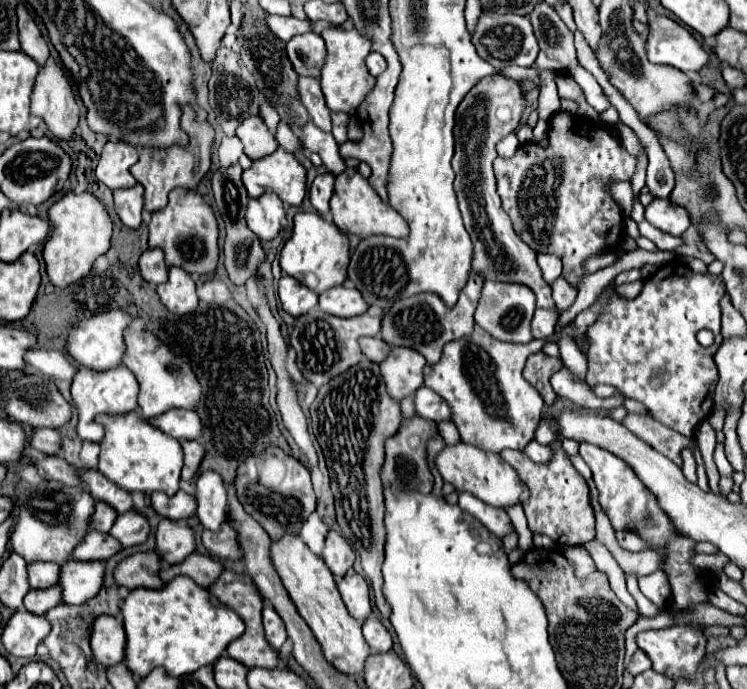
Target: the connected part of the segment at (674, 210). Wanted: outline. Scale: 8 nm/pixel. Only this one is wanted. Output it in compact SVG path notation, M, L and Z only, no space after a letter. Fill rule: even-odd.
M653 198L645 208L645 220L671 236L681 236L691 226L687 210L673 204L669 198Z

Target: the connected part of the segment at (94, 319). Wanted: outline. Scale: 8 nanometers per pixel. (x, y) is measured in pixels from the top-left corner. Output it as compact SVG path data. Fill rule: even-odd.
M109 310L103 314L95 314L87 320L81 320L75 324L69 332L69 342L67 342L67 352L83 366L83 368L93 368L93 370L109 370L121 364L121 358L125 354L125 330L131 326L133 318L121 310Z

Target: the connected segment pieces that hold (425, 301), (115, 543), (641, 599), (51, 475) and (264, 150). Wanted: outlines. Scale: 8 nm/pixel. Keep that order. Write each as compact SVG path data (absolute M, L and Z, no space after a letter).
M471 272L469 282L461 290L459 302L455 304L455 308L447 308L435 294L419 294L419 296L411 296L411 298L395 302L383 318L383 326L381 326L383 340L391 346L409 346L421 352L427 358L427 364L437 364L441 358L443 346L447 342L465 338L473 332L473 326L475 326L473 314L479 302L481 286L483 286L483 278Z
M89 530L85 540L75 548L75 560L107 560L121 550L121 542L111 534Z
M631 576L631 578L627 578L627 590L629 590L629 594L633 596L633 600L637 602L637 608L639 608L639 616L641 618L653 618L653 616L657 616L661 610L651 602L651 600L647 600L643 594L641 594L641 590L639 590L639 586L637 586L637 580Z
M47 456L45 460L37 460L35 466L43 480L59 480L67 486L81 486L77 470L71 464L67 464L61 456Z
M249 116L249 120L245 120L237 128L237 136L243 142L245 154L251 160L265 158L265 156L269 156L277 148L275 136L267 130L265 122L259 116Z

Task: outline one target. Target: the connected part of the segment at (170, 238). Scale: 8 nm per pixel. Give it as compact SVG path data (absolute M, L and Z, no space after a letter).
M173 188L169 192L169 204L151 214L149 222L149 246L165 252L165 264L183 268L189 274L211 274L219 262L219 228L213 208L205 202L197 190Z

